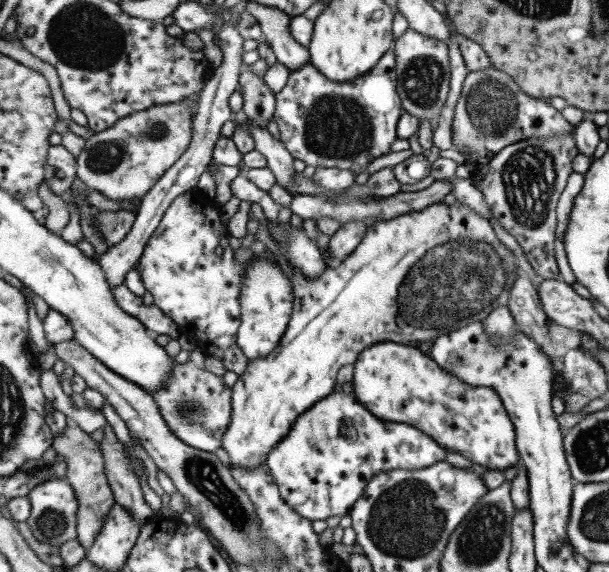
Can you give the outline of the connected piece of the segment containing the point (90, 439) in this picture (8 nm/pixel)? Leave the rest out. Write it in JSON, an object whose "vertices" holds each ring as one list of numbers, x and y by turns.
{"vertices":[[71,422,65,433,54,438,53,447,68,460,67,480,77,493,80,504,78,513,78,541,87,551,94,546,98,534,102,531,107,516,115,504,111,492,110,481,106,475,106,460,101,449,99,433,91,434,83,431,78,424]]}

